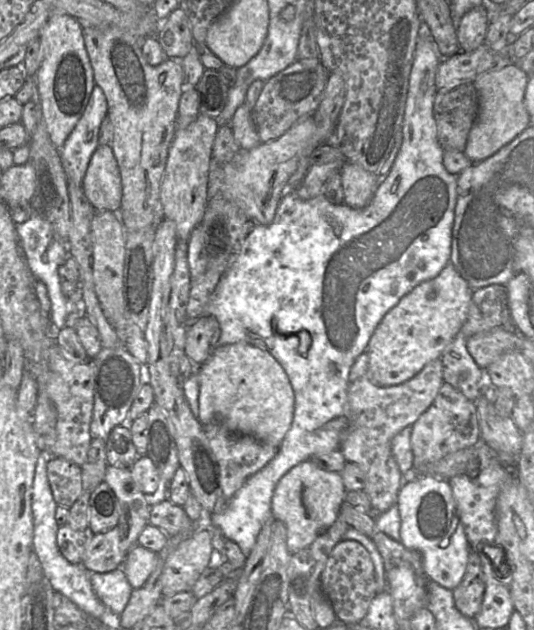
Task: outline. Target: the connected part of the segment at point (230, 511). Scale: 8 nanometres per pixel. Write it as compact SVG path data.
M422 22L410 75L401 129L403 134L402 146L387 176L381 178L371 202L364 208L356 209L345 203L334 204L325 195L312 199L302 199L296 194L296 191L288 189L279 201L273 221L269 225L256 224L242 241L238 253L232 253L230 266L219 280L204 308L203 315L214 316L220 325L221 335L216 346L245 342L266 350L282 366L294 391L293 420L278 448L276 456L262 469L250 476L222 510L214 510L211 514L211 529L219 530L225 539L234 541L246 557L252 551L263 525L268 520L273 519L271 514L271 500L279 480L292 467L309 460L312 456L340 448L351 421L351 411L348 402L348 378L350 370L357 357L366 352L369 341L384 316L397 305L403 296L411 292L420 283L435 278L448 263L451 263L452 229L457 202L457 176L450 174L444 167L444 148L438 140L433 112L434 101L438 92L436 74L441 60L442 56L439 53L431 30L426 23Z

